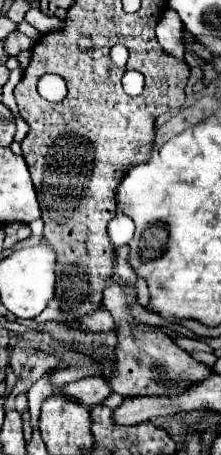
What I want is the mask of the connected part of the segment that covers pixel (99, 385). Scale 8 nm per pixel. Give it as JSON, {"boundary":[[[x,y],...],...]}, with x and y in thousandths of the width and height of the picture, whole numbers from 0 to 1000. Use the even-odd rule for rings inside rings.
{"boundary":[[[421,824],[421,829],[357,833],[339,842],[303,842],[294,855],[312,855],[312,868],[348,868],[348,877],[403,890],[466,886],[511,864],[493,837],[457,824]]]}

